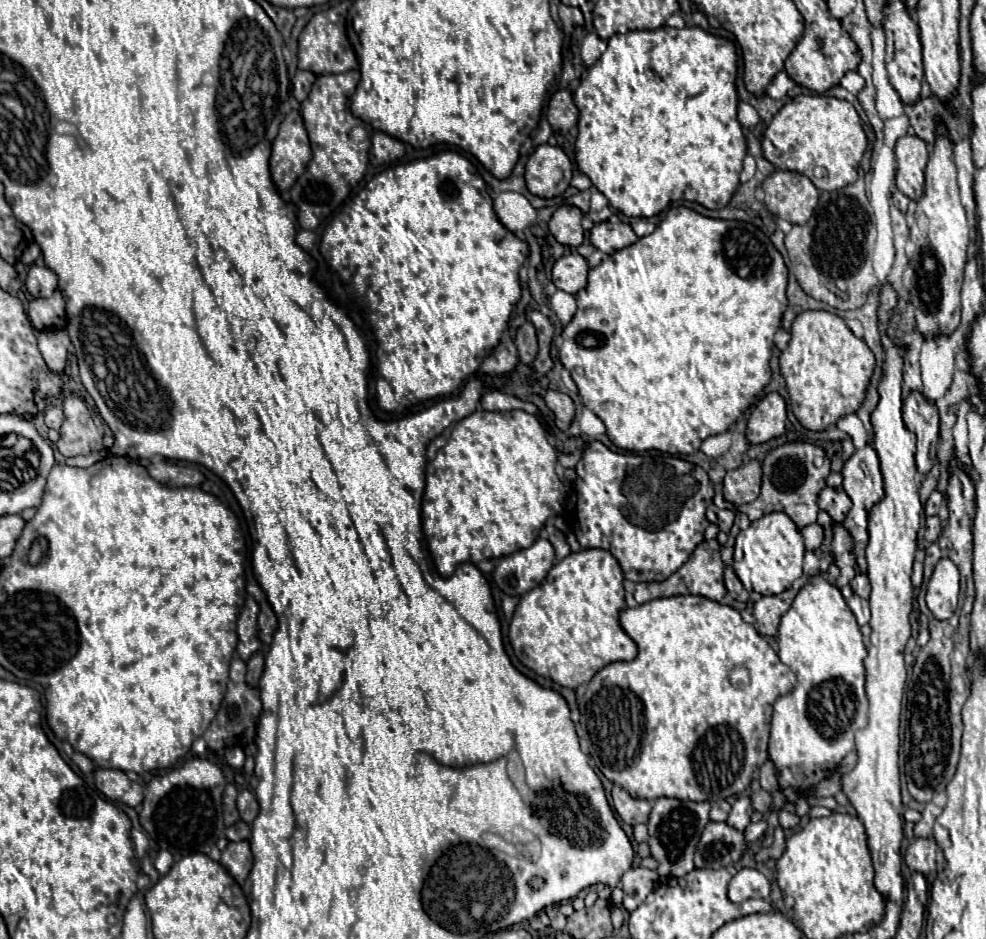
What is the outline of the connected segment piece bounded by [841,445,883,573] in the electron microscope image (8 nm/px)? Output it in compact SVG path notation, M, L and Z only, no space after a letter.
M867 445L867 447L855 451L845 461L841 475L843 475L843 489L853 501L853 507L851 507L849 515L847 515L847 519L843 521L843 527L853 537L853 551L855 551L855 561L857 561L859 573L867 573L867 565L865 565L865 547L867 547L867 541L869 541L867 517L869 517L871 507L883 499L883 477L881 477L881 471L879 471L879 459L877 459L875 449L871 445Z

